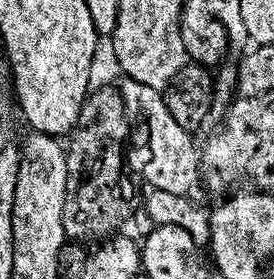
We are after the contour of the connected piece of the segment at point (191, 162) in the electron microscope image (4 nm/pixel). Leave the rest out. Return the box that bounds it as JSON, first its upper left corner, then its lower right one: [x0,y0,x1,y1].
[122,80,201,198]

